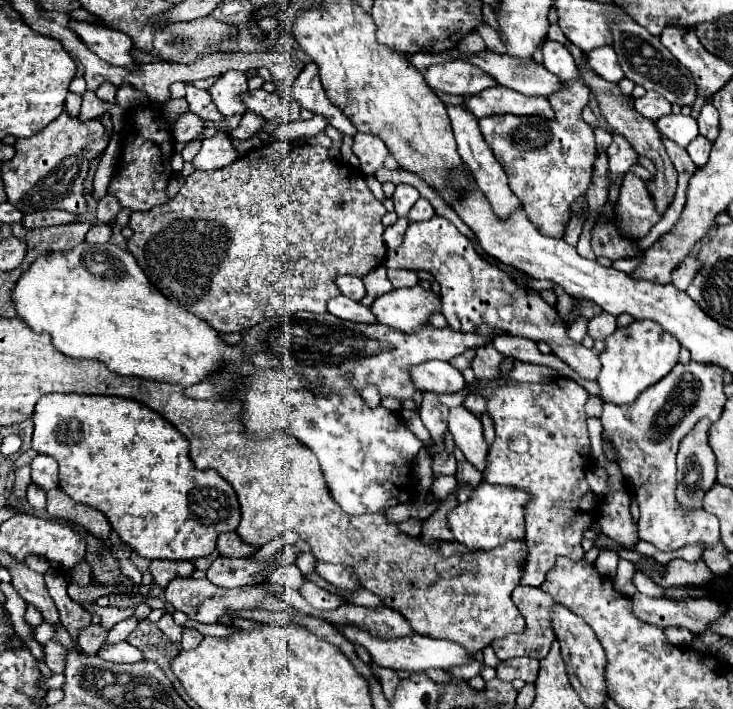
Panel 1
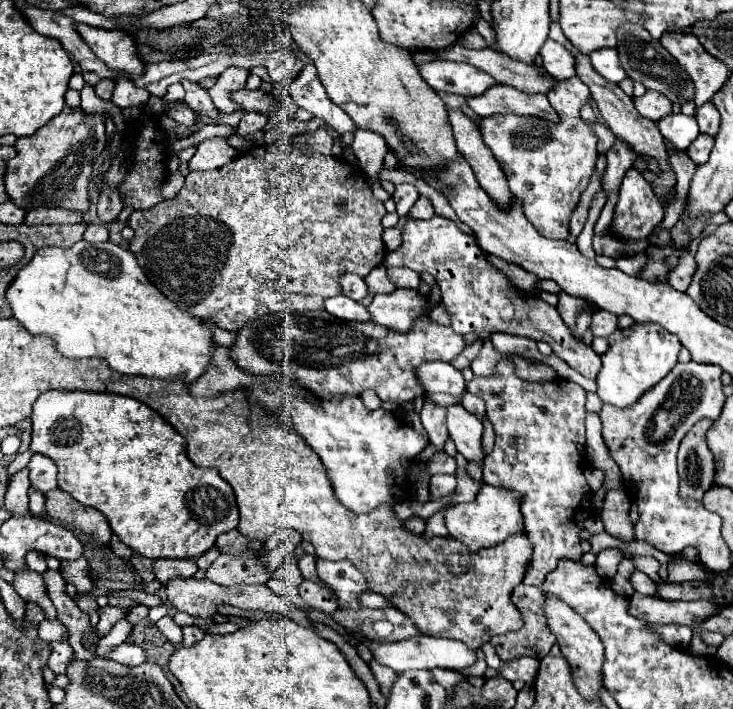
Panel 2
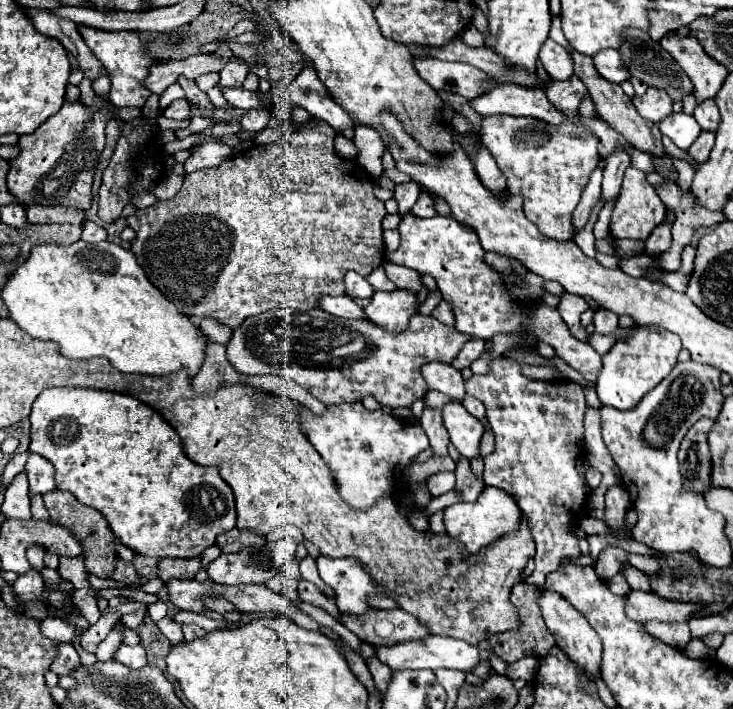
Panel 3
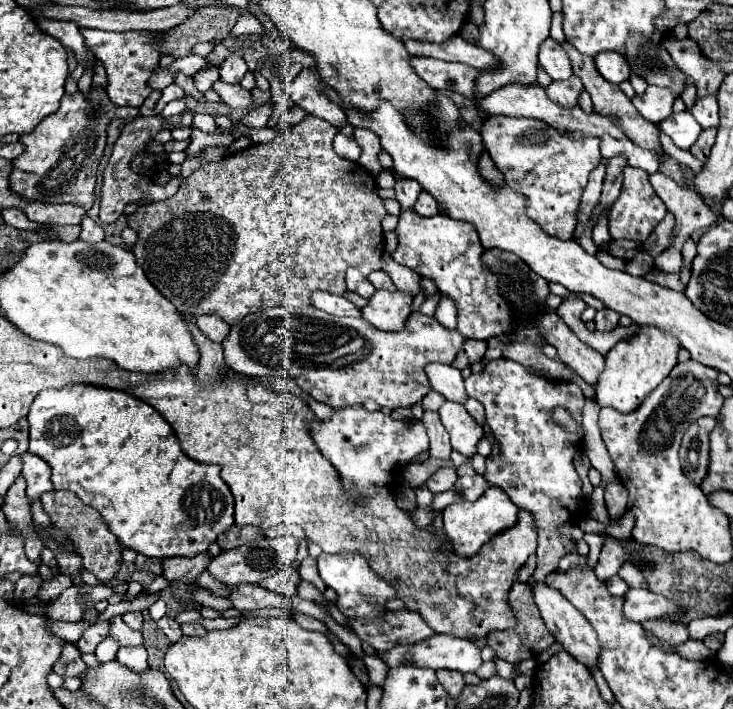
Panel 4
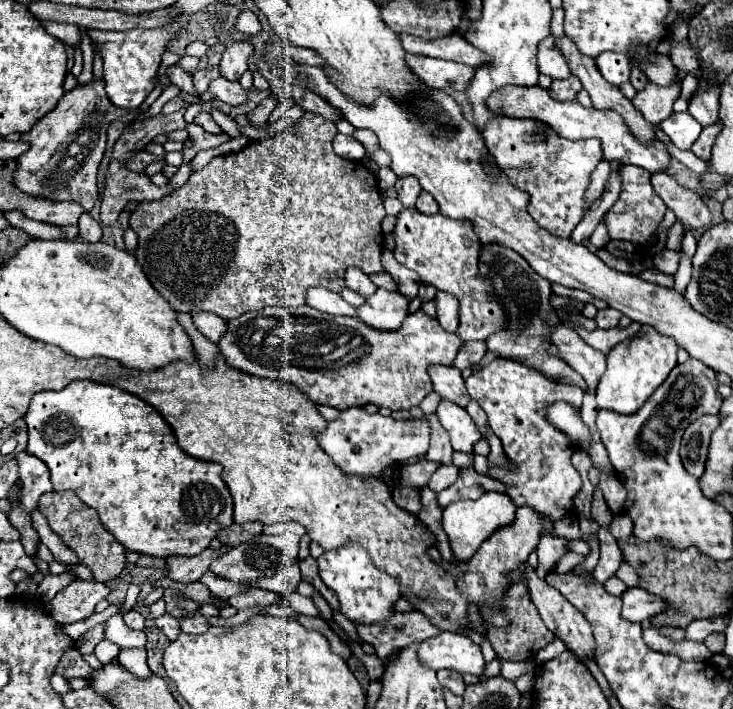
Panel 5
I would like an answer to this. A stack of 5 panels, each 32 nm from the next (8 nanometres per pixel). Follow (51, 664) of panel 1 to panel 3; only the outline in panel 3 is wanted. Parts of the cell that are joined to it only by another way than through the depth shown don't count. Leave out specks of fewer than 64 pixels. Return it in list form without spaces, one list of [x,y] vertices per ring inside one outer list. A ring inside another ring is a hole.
[[[68,642],[66,644],[56,644],[56,650],[58,650],[58,654],[54,656],[54,660],[50,664],[50,670],[56,672],[58,676],[68,674],[76,664],[80,664],[80,658],[78,658],[72,644],[68,644]]]

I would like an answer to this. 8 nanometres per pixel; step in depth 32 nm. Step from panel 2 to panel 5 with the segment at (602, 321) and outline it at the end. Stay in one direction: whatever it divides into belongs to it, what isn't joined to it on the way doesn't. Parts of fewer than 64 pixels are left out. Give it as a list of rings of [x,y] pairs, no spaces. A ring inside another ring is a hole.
[[[606,308],[606,310],[600,310],[598,314],[596,314],[596,324],[598,324],[598,328],[602,328],[602,330],[610,330],[610,328],[616,328],[618,326],[618,320],[622,318],[622,314],[618,312],[618,310],[612,310],[612,308]]]

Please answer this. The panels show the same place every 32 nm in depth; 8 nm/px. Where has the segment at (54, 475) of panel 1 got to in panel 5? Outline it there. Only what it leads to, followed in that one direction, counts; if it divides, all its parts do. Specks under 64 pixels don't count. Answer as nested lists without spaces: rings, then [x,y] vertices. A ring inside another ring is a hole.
[[[20,452],[16,454],[18,466],[20,466],[20,480],[24,484],[22,488],[22,508],[26,512],[32,512],[40,500],[40,496],[44,492],[52,492],[52,482],[50,482],[50,470],[48,466],[28,454],[28,452]]]

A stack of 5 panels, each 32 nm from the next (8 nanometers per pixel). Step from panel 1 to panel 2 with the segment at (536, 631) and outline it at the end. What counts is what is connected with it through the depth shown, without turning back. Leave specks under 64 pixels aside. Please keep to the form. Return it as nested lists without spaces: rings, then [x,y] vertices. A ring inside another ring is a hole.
[[[518,584],[512,592],[512,602],[516,604],[516,608],[520,610],[522,618],[524,618],[524,628],[518,632],[510,632],[506,634],[502,640],[490,640],[490,644],[496,648],[496,654],[500,656],[500,660],[510,662],[514,658],[520,658],[522,654],[528,656],[536,656],[536,658],[544,658],[548,654],[548,650],[552,648],[552,644],[556,642],[554,634],[548,628],[546,622],[546,614],[544,614],[544,602],[546,602],[546,592],[542,592],[542,588],[538,586],[526,586],[526,584]]]

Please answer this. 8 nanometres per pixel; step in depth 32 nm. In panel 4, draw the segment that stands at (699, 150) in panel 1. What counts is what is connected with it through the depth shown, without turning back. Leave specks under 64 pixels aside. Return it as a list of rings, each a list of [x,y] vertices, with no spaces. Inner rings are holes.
[[[706,128],[706,130],[702,130],[702,134],[698,136],[698,140],[692,144],[690,152],[692,152],[698,160],[706,162],[706,160],[708,160],[708,154],[710,154],[710,148],[712,148],[712,144],[714,144],[714,138],[716,138],[716,128]]]

